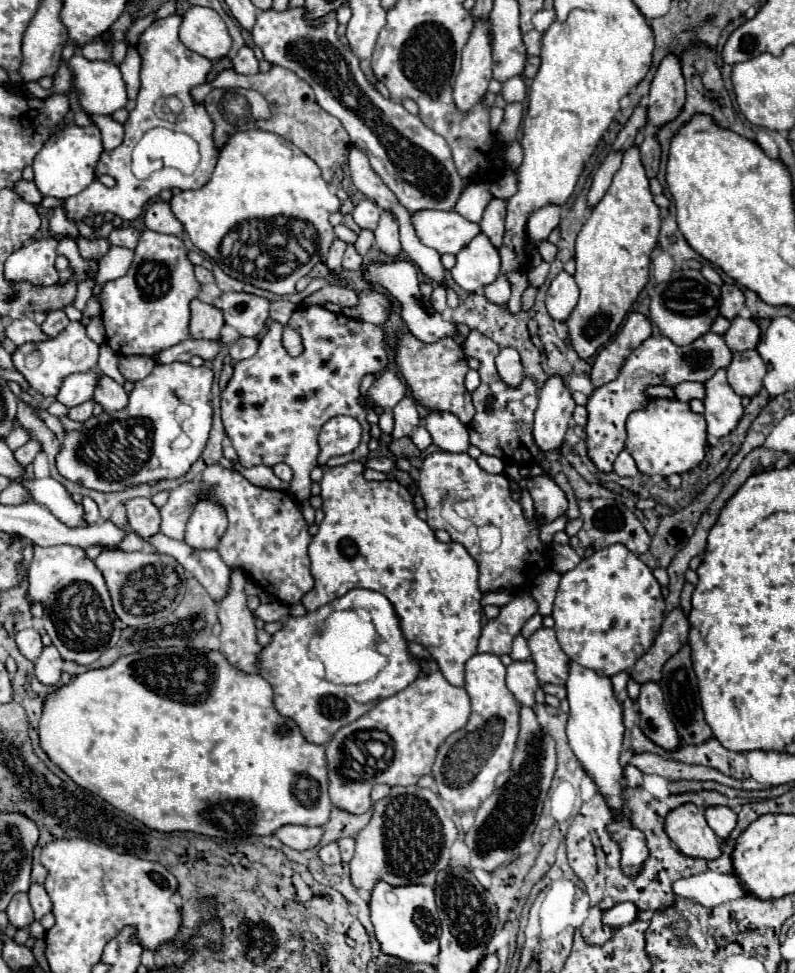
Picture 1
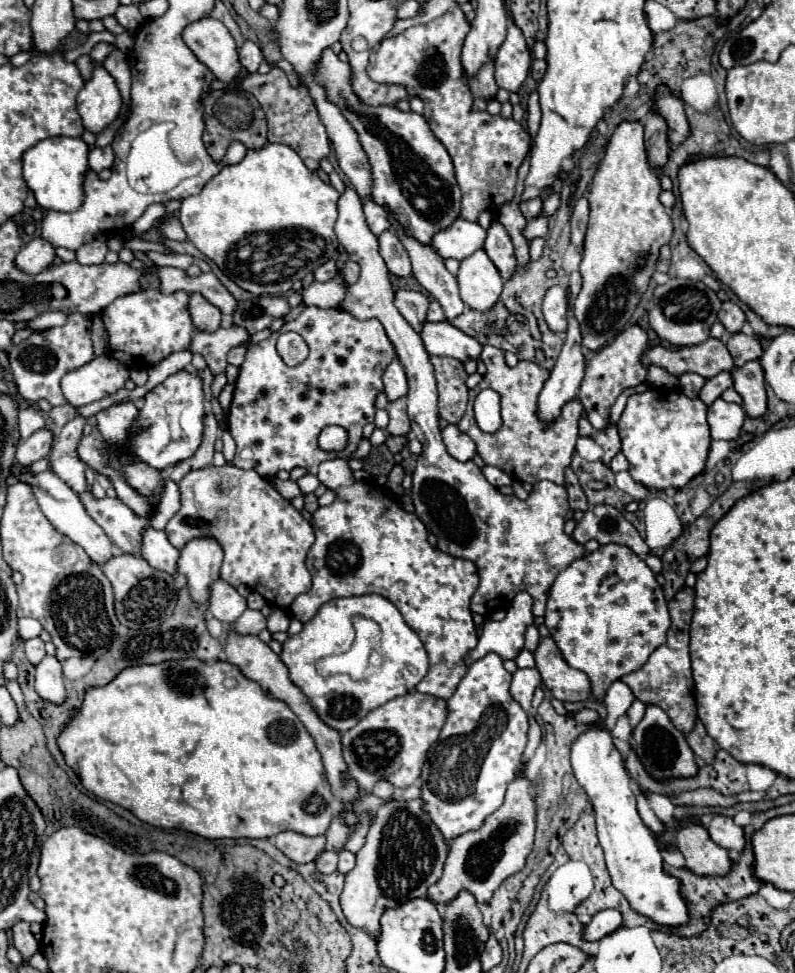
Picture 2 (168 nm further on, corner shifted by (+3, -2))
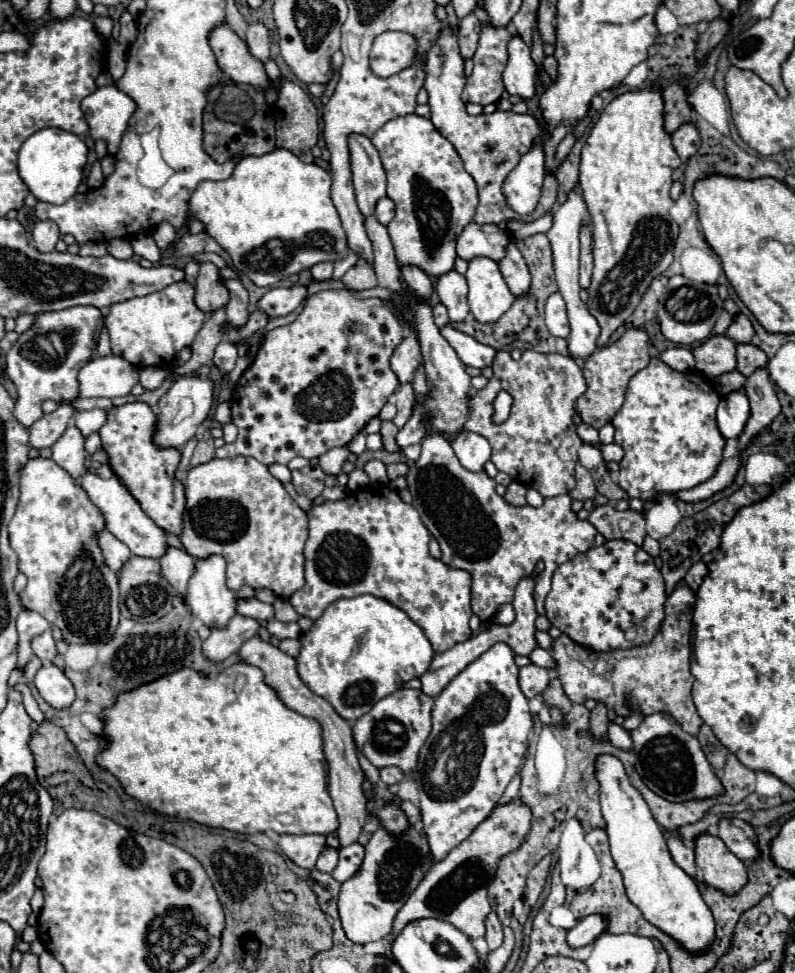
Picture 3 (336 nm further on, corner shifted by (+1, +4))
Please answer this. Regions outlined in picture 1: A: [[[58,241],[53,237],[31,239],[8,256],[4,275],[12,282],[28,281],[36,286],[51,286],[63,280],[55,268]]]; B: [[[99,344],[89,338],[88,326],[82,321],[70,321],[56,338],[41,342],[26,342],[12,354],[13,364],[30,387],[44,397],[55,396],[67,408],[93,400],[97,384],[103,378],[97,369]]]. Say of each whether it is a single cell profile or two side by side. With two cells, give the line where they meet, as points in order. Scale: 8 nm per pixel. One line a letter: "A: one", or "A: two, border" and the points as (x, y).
A: one
B: two, border (96, 369), (71, 373), (63, 381), (55, 396)

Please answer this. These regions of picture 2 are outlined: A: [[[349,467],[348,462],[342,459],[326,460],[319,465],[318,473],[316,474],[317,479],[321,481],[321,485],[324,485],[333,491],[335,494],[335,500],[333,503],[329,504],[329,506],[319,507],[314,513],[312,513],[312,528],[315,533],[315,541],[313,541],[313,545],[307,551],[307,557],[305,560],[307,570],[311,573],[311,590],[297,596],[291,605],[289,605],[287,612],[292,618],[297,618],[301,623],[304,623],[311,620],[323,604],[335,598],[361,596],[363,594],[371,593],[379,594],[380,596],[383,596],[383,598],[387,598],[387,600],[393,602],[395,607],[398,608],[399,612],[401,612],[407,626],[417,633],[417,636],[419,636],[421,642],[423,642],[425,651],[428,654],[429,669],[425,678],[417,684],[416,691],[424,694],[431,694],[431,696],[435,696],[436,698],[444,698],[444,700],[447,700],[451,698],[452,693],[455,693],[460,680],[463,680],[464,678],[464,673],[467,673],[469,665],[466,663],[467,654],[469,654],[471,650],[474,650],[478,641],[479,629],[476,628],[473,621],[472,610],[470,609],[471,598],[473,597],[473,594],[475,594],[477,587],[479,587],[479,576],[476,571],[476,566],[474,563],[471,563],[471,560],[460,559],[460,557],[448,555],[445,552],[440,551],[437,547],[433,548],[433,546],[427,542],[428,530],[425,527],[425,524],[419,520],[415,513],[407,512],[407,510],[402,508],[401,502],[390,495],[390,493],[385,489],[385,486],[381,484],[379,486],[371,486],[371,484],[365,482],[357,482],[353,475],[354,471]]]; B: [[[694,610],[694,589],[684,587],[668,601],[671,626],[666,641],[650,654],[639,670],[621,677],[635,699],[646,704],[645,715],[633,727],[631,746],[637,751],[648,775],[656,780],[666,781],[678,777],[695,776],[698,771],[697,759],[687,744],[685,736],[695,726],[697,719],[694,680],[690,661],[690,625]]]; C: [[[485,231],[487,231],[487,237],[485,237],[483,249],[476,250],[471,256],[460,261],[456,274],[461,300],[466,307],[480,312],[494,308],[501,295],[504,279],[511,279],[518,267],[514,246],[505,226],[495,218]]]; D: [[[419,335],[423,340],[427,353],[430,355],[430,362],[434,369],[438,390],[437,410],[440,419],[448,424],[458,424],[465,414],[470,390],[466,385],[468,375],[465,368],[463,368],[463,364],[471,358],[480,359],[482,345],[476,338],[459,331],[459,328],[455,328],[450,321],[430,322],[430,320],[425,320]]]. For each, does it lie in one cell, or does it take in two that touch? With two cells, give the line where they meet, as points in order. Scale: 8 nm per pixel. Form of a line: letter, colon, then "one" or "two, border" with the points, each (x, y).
A: one
B: two, border (646, 705), (648, 703), (658, 705), (668, 715), (670, 721), (685, 735)
C: two, border (483, 248), (493, 264), (503, 279)
D: two, border (430, 355), (449, 355), (463, 362)

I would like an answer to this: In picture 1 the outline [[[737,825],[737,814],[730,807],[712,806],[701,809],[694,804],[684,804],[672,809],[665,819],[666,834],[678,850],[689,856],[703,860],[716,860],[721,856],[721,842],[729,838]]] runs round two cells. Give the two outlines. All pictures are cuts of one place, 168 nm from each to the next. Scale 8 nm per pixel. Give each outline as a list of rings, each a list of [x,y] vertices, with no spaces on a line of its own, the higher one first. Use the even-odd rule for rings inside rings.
[[[694,804],[672,809],[666,816],[665,829],[675,847],[689,858],[712,861],[721,856],[721,842],[708,826],[704,809]]]
[[[712,806],[704,809],[708,826],[714,831],[720,842],[729,838],[737,825],[737,814],[730,807]]]

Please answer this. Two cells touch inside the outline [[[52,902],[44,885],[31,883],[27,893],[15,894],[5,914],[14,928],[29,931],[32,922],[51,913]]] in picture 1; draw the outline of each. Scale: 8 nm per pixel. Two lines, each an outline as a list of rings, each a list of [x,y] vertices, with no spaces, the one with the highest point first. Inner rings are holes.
[[[31,883],[27,893],[35,921],[39,921],[42,917],[51,913],[52,902],[50,901],[50,896],[46,893],[44,885]]]
[[[28,893],[15,894],[7,906],[5,914],[9,920],[9,923],[14,928],[29,931],[32,922],[35,921],[32,907],[28,899]]]

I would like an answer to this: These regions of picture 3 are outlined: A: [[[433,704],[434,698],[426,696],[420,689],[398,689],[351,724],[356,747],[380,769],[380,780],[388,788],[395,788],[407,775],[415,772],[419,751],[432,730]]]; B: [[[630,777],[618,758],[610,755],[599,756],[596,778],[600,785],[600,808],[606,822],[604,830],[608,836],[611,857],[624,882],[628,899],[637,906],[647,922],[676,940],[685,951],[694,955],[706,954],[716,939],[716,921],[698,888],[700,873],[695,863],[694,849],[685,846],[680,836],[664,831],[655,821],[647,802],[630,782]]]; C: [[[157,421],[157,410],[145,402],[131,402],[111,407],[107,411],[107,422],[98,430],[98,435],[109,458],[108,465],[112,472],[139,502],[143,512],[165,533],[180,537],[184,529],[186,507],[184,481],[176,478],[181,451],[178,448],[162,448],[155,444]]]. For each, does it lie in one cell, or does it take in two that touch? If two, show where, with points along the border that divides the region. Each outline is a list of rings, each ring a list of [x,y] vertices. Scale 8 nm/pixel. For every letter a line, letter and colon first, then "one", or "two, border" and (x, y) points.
A: two, border (380, 769), (385, 765), (397, 765), (407, 774)
B: two, border (664, 831), (663, 835), (672, 859), (688, 875), (698, 881)
C: one

